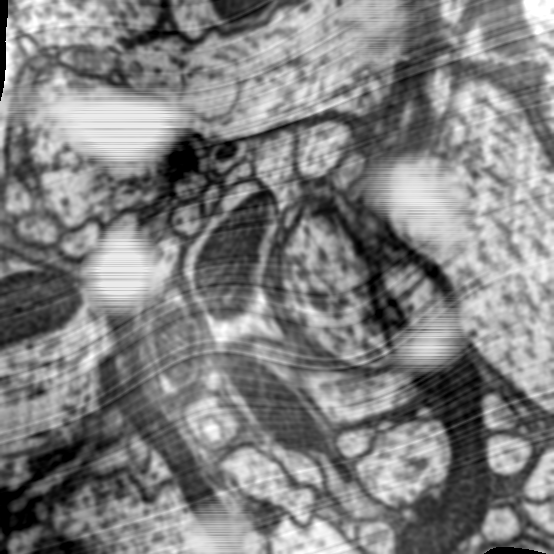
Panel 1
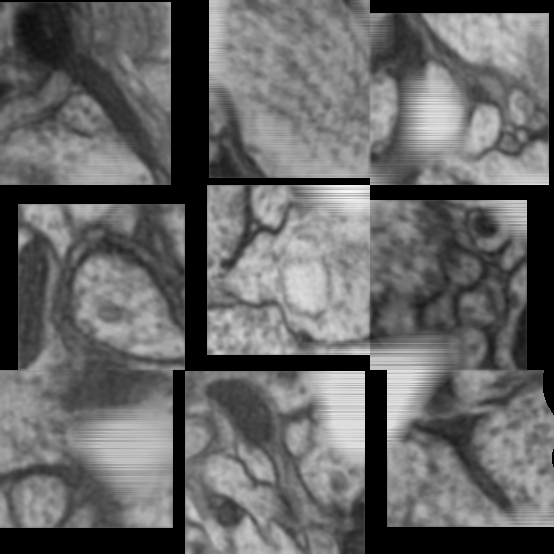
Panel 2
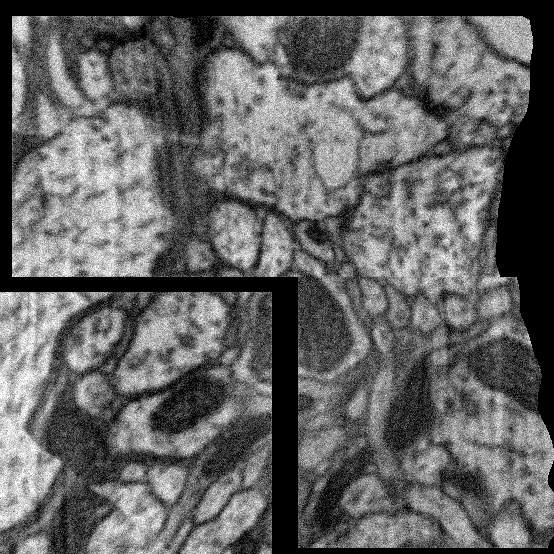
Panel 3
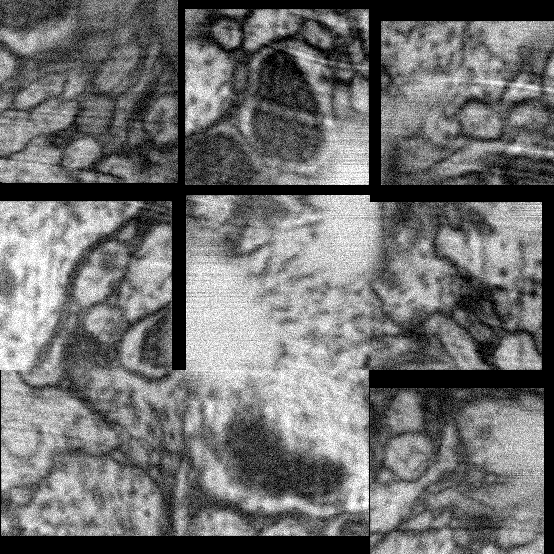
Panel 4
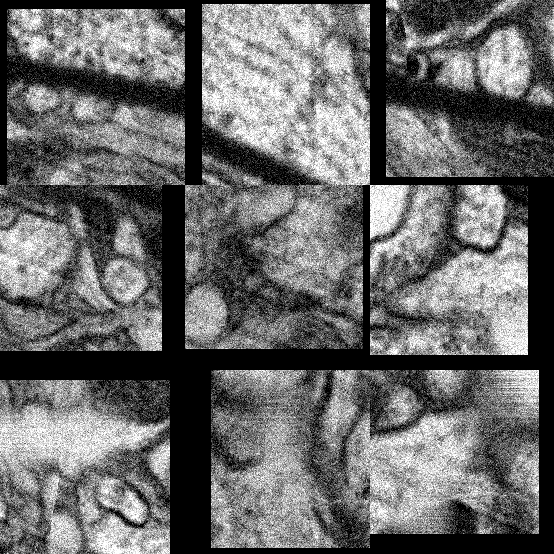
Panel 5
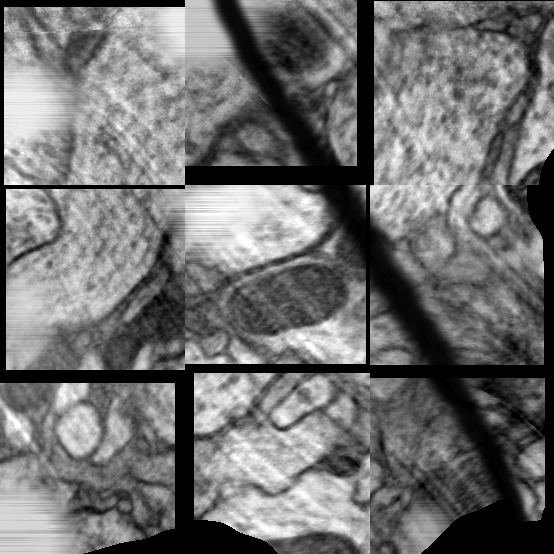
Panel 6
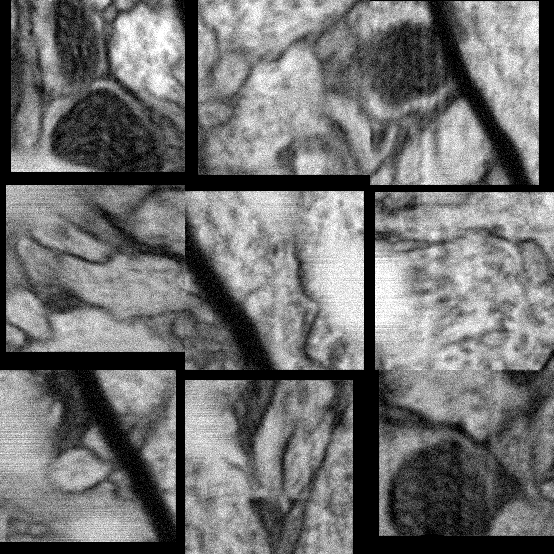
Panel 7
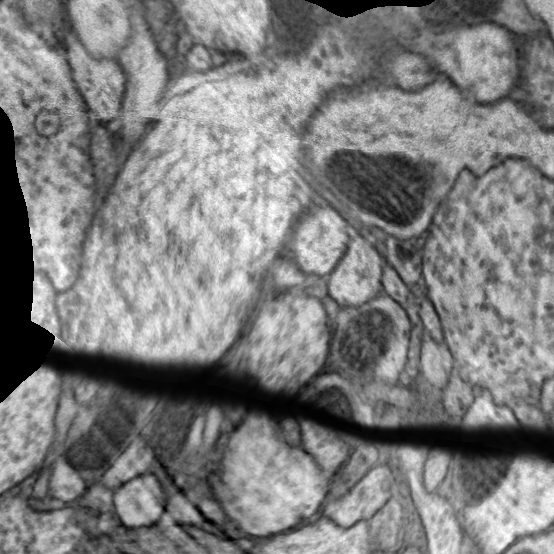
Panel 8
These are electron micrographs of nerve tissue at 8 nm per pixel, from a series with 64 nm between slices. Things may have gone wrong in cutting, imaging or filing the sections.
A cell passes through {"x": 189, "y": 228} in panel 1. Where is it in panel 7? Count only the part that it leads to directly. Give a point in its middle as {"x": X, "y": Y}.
{"x": 365, "y": 17}

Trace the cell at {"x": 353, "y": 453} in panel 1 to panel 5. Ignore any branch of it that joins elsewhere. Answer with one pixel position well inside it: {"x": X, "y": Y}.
{"x": 159, "y": 462}

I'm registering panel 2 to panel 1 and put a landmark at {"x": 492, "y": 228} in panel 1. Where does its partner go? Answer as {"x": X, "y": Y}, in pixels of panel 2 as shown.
{"x": 287, "y": 68}

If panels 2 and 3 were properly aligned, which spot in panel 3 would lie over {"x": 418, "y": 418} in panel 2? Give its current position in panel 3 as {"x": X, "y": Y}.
{"x": 51, "y": 131}

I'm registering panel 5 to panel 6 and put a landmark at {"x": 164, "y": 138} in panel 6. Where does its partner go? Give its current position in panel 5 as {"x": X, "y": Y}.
{"x": 261, "y": 87}

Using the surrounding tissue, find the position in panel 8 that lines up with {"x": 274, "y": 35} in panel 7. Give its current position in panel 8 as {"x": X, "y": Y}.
{"x": 500, "y": 382}

